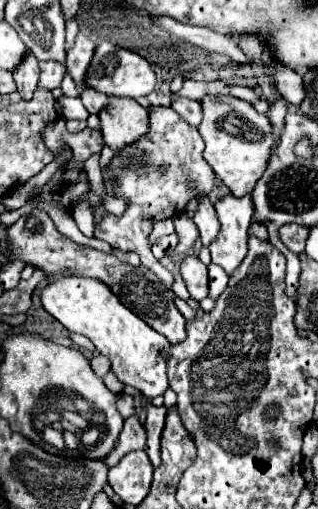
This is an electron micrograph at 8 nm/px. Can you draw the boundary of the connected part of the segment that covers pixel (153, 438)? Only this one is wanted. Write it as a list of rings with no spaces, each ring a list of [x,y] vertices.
[[[139,395],[139,405],[143,405],[143,409],[147,411],[147,421],[145,421],[145,429],[147,429],[147,445],[145,451],[153,463],[153,467],[157,469],[161,463],[159,457],[159,437],[163,431],[163,423],[165,423],[165,407],[155,407],[151,403],[151,399],[147,399],[145,395]]]

